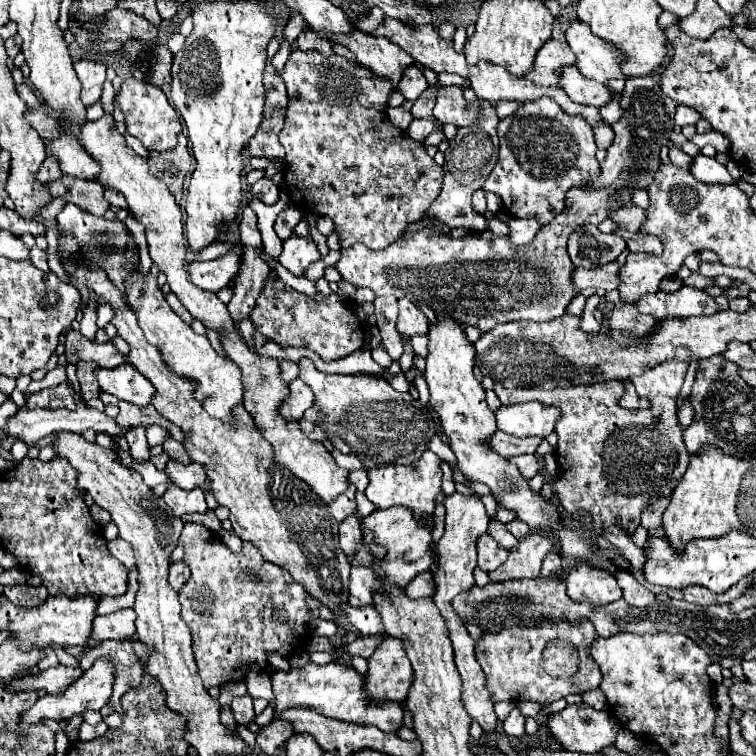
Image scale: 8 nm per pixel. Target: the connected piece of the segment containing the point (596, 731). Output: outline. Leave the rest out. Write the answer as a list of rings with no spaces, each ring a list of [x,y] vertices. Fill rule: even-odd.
[[[587,704],[583,706],[567,706],[561,712],[555,712],[555,716],[549,716],[545,720],[553,740],[569,752],[583,752],[583,754],[593,754],[603,750],[605,746],[611,746],[615,742],[615,734],[619,730],[617,718],[609,710],[593,710]]]

